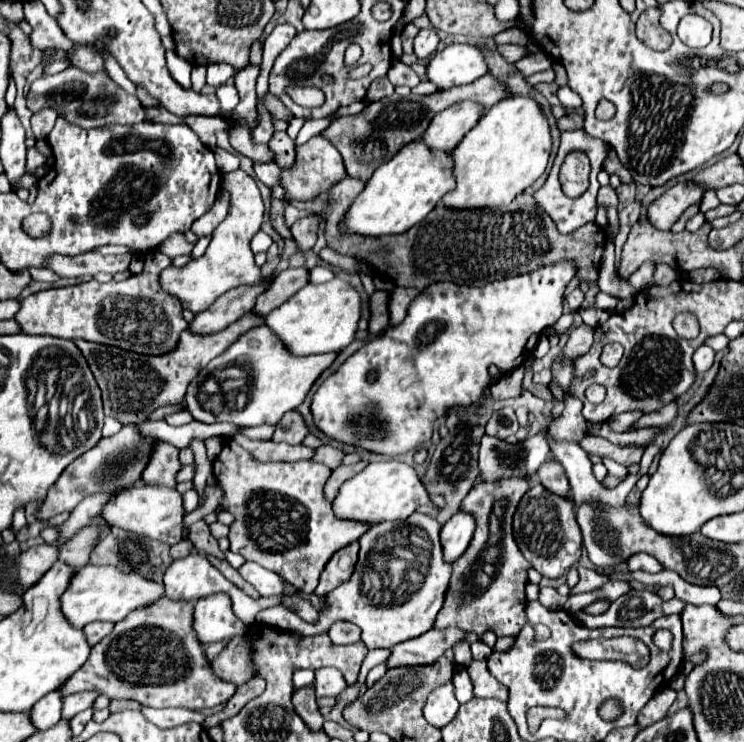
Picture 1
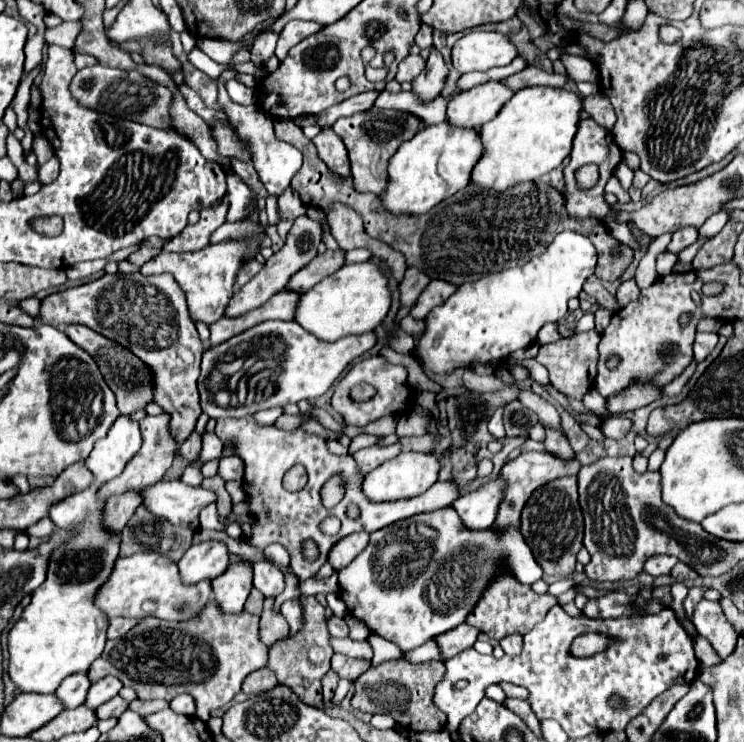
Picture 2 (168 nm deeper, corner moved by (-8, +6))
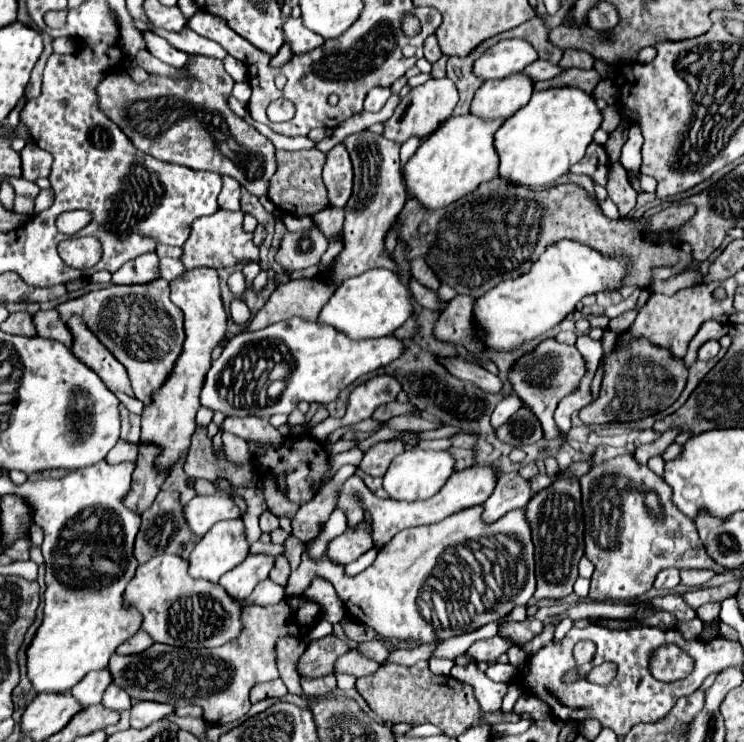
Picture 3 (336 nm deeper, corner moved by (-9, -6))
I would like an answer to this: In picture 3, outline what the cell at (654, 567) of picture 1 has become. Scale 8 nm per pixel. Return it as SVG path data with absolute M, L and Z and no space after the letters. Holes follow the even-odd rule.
M677 568L661 570L655 580L655 588L659 588L659 590L673 590L677 584L679 584L679 570Z

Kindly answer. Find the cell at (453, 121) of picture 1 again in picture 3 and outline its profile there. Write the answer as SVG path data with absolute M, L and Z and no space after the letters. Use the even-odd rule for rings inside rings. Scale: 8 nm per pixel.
M523 72L503 80L485 80L477 90L471 112L481 118L509 118L523 108L533 94L533 80Z

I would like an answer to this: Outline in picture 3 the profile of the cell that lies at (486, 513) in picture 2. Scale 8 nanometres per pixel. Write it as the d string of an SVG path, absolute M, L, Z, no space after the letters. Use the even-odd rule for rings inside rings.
M519 472L501 474L495 492L483 504L485 506L485 522L499 520L509 510L525 508L527 502L531 500L531 496L533 496L533 492L531 492L529 480L525 480Z

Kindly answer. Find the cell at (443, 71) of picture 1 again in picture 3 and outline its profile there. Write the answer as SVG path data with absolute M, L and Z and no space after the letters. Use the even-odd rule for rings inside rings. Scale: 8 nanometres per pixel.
M521 38L501 40L491 46L473 66L475 74L483 80L497 80L505 78L513 72L521 72L525 66L537 60L537 50Z

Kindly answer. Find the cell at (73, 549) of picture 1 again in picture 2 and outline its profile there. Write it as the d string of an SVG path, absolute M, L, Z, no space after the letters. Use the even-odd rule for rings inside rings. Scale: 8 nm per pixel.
M126 492L124 496L112 496L112 500L104 506L104 518L102 524L108 532L120 532L128 520L132 518L134 510L140 506L140 494L138 492Z

